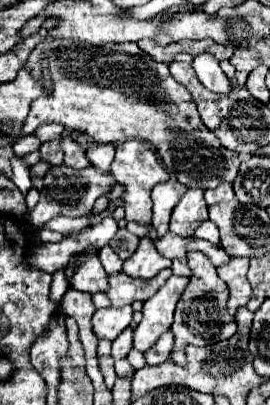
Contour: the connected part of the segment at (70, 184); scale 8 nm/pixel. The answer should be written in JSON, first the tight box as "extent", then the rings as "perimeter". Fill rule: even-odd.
{"extent":[28,166,114,228],"perimeter":[[[56,166],[52,168],[46,176],[44,176],[44,190],[40,194],[40,202],[34,210],[28,212],[28,222],[36,228],[42,228],[48,220],[52,220],[54,216],[70,216],[70,218],[90,218],[92,224],[98,224],[100,218],[92,216],[90,210],[94,206],[94,202],[110,192],[110,186],[114,186],[114,176],[112,174],[102,174],[102,170],[94,170],[94,166],[88,166],[84,170],[74,170],[68,166]]]}

